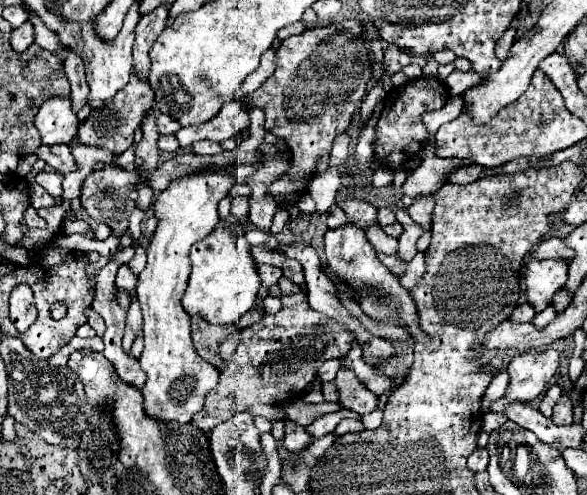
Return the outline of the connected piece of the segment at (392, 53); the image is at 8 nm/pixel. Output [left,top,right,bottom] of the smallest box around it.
[381,45,427,91]

